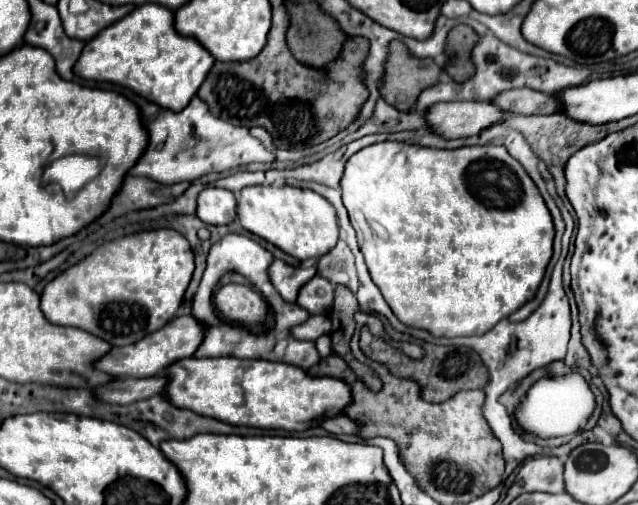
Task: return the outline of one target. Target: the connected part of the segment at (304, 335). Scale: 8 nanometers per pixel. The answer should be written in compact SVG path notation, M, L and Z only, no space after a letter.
M310 316L304 324L290 328L290 334L298 340L318 340L322 334L330 334L332 324L328 316Z

